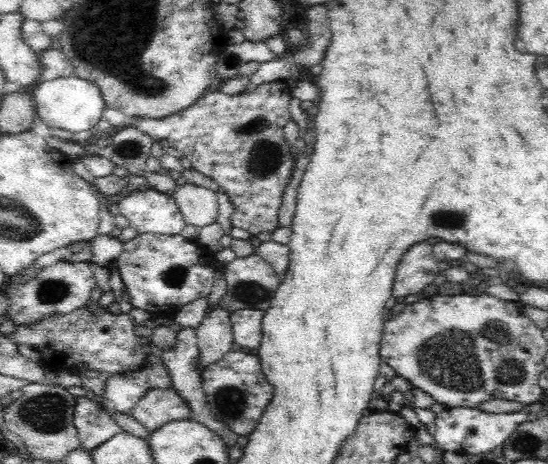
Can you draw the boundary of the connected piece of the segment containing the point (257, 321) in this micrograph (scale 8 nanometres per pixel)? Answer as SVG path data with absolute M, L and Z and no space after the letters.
M241 309L232 311L230 319L234 342L247 348L259 348L262 339L262 320L266 311Z

